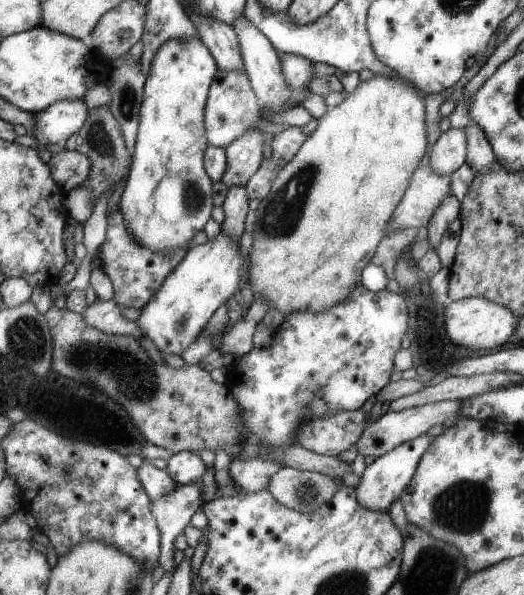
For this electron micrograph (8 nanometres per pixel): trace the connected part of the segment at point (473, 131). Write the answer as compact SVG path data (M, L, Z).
M471 122L466 130L468 142L468 162L466 163L476 175L488 173L497 160L491 144L476 123Z

